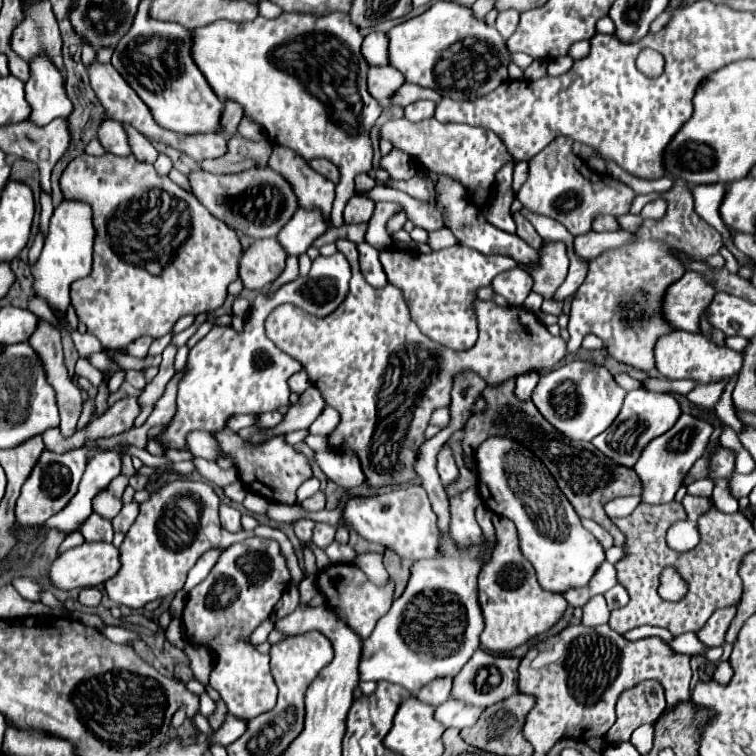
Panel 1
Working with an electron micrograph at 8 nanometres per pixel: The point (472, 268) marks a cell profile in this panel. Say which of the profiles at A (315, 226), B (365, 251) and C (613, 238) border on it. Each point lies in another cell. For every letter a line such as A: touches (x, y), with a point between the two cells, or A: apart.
A: apart
B: touches (382, 268)
C: apart

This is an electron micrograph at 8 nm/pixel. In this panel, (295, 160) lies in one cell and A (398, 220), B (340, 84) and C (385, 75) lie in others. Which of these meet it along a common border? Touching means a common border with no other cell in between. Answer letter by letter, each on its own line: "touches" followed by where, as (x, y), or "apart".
A: apart
B: touches (292, 149)
C: apart

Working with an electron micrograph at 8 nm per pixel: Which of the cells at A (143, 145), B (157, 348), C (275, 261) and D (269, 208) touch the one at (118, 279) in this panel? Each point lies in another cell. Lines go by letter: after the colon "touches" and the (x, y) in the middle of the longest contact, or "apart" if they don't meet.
A: touches (141, 160)
B: touches (163, 336)
C: touches (239, 262)
D: touches (215, 216)

